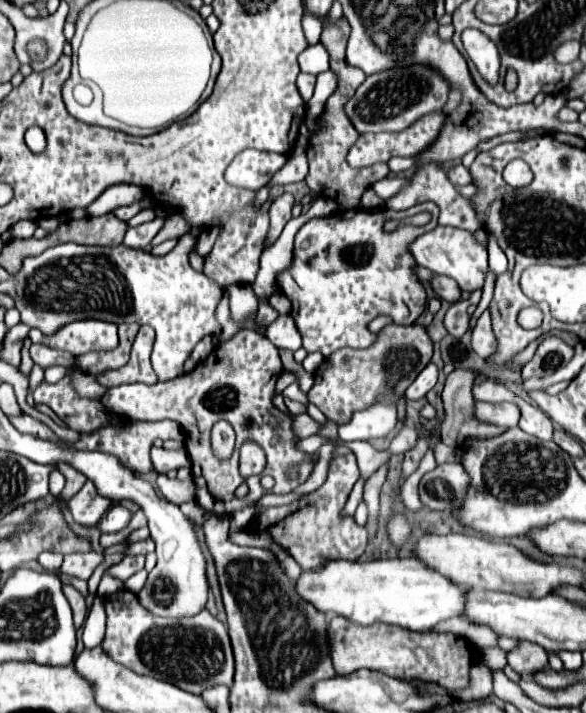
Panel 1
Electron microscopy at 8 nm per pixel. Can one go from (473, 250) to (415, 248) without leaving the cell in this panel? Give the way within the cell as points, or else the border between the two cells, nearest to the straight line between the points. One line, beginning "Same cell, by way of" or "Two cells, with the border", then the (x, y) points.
Same cell, by way of (438, 241)

